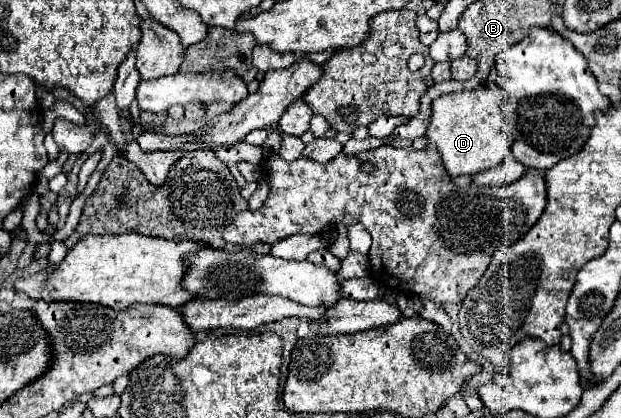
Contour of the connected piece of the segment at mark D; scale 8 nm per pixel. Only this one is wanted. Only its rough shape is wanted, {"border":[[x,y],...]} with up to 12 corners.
{"border":[[491,84],[433,100],[427,138],[451,178],[511,152],[507,94]]}

